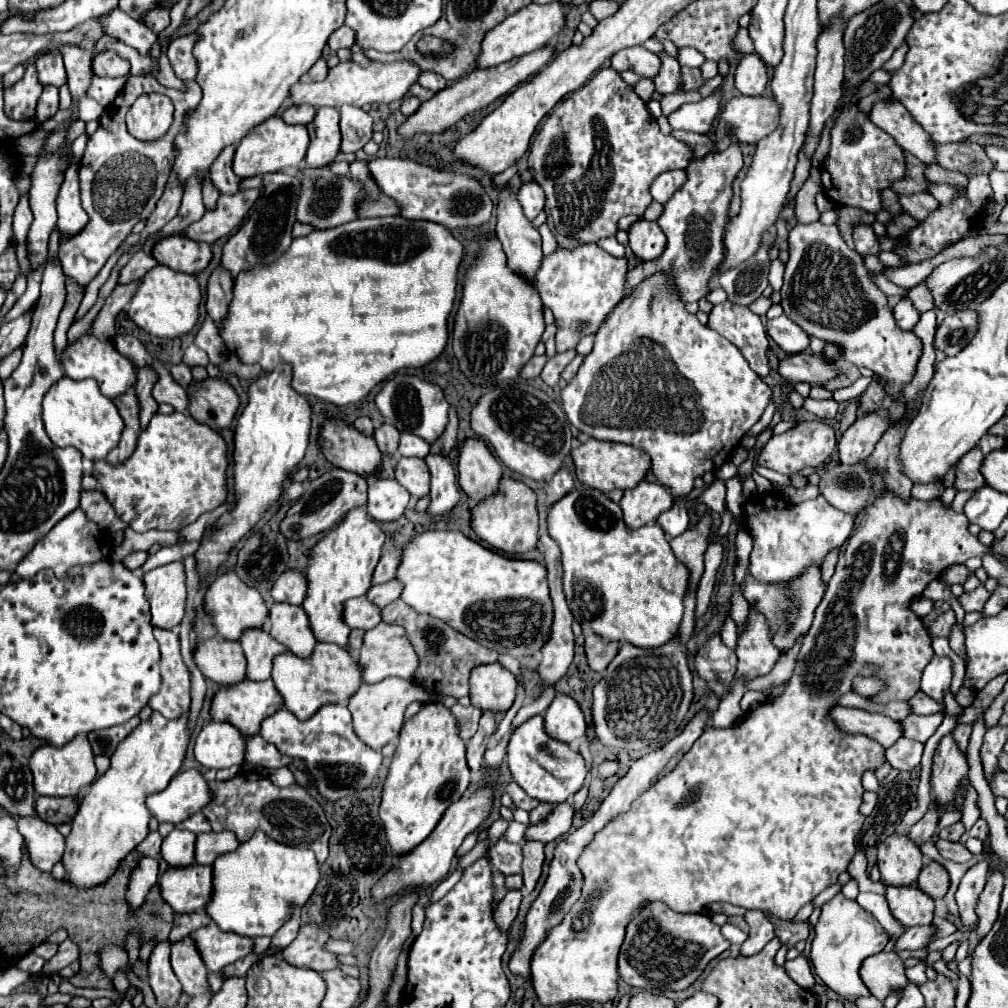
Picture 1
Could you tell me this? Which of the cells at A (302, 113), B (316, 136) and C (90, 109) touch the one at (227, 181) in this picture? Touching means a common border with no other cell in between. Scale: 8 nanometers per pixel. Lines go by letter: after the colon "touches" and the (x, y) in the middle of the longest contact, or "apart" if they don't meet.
A: apart
B: apart
C: apart

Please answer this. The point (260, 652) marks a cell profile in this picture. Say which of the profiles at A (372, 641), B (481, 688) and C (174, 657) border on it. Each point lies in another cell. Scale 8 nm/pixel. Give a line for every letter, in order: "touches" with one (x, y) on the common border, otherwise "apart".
A: apart
B: apart
C: apart

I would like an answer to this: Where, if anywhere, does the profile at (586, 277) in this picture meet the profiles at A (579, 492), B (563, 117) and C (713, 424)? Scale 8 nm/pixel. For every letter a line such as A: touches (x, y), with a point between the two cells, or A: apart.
A: apart
B: touches (576, 246)
C: touches (608, 315)

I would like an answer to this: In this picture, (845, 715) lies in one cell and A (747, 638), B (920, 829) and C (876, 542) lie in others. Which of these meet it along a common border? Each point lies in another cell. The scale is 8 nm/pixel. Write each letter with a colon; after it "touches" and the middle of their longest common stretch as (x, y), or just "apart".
A: apart
B: apart
C: touches (853, 732)

